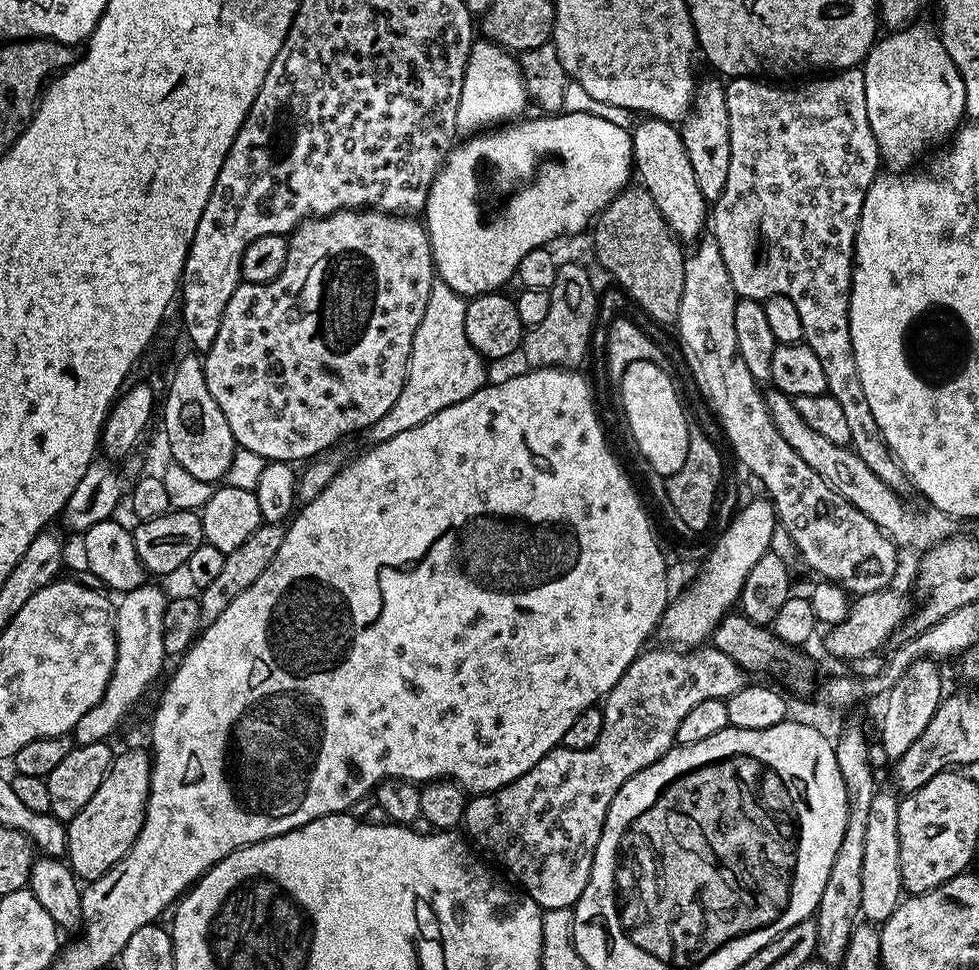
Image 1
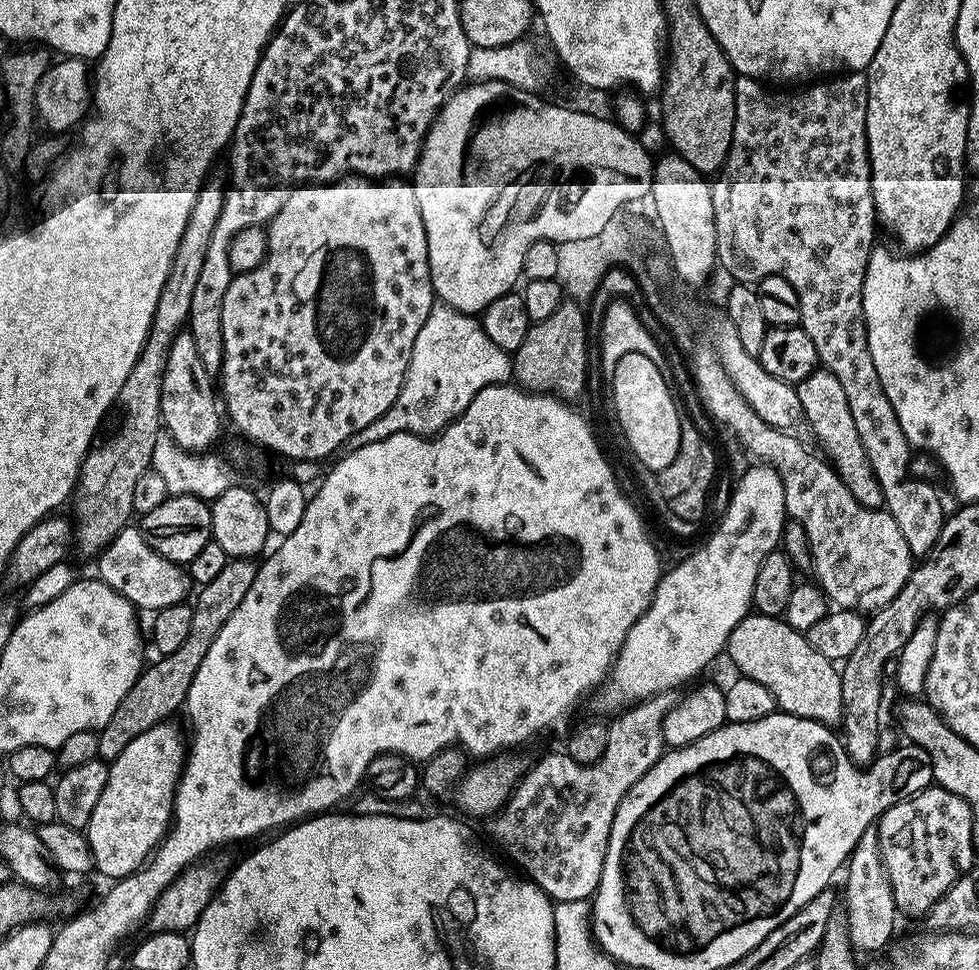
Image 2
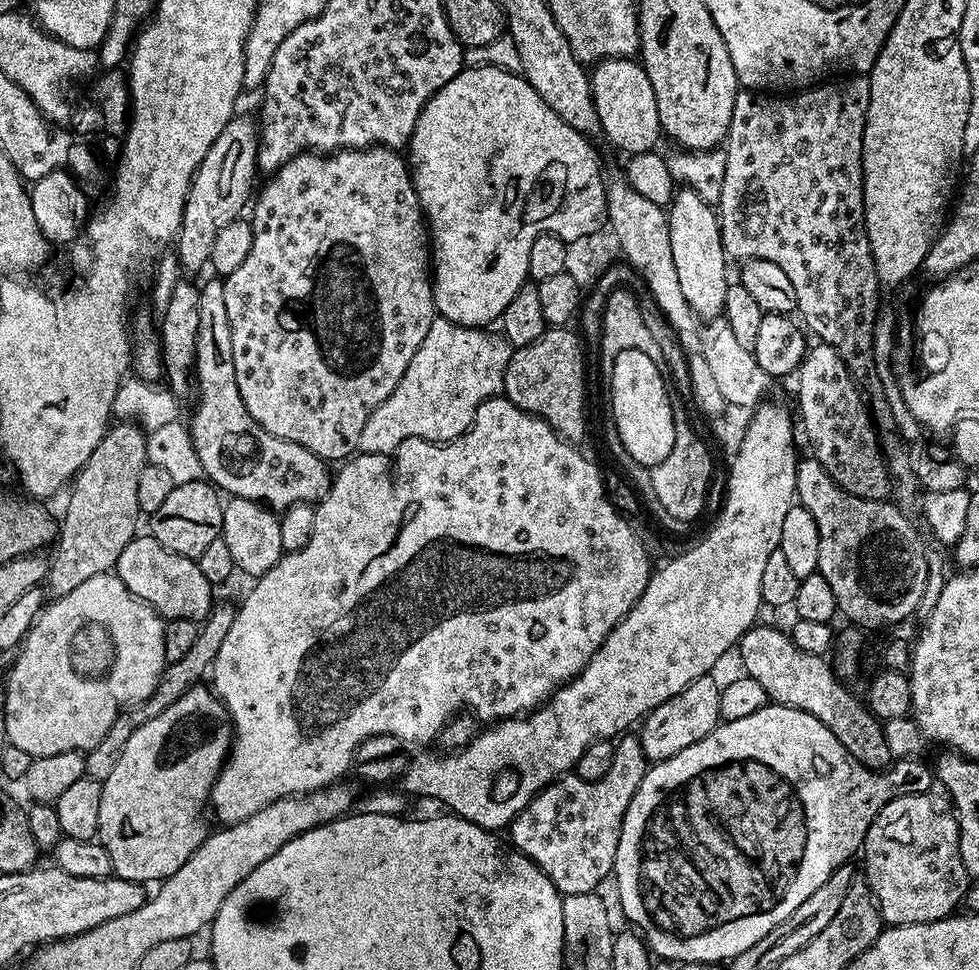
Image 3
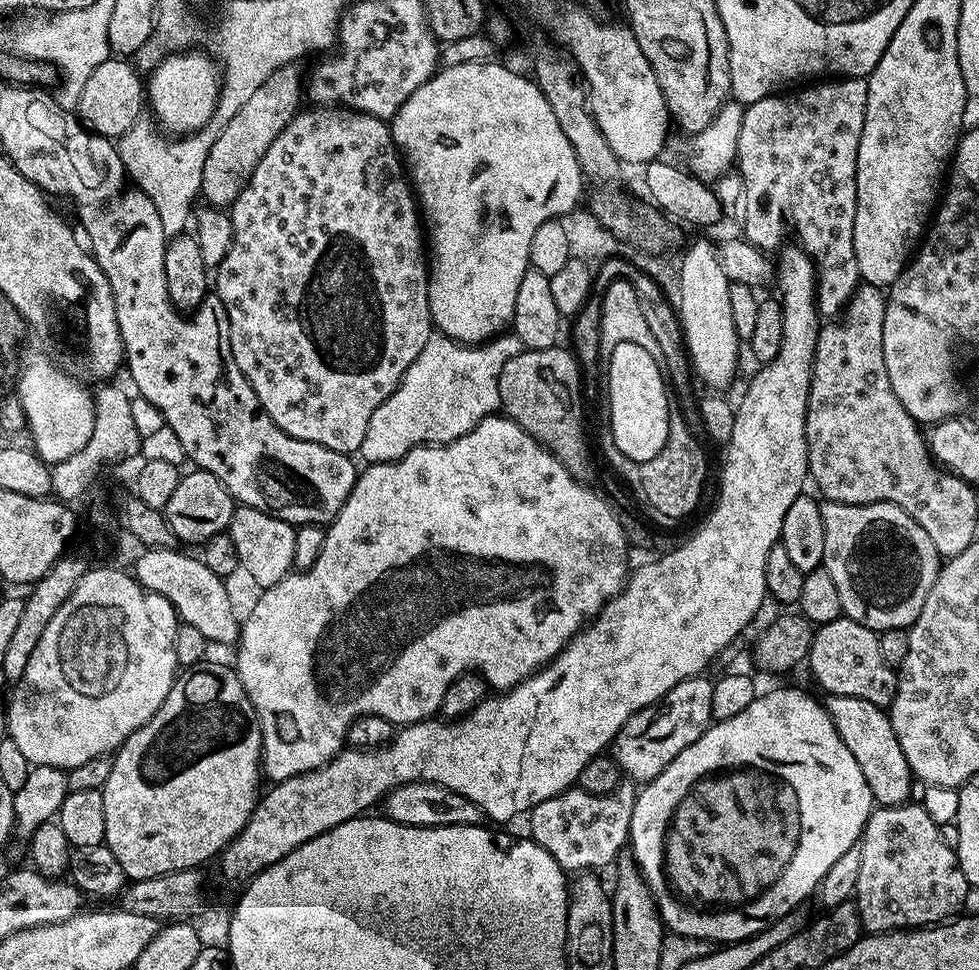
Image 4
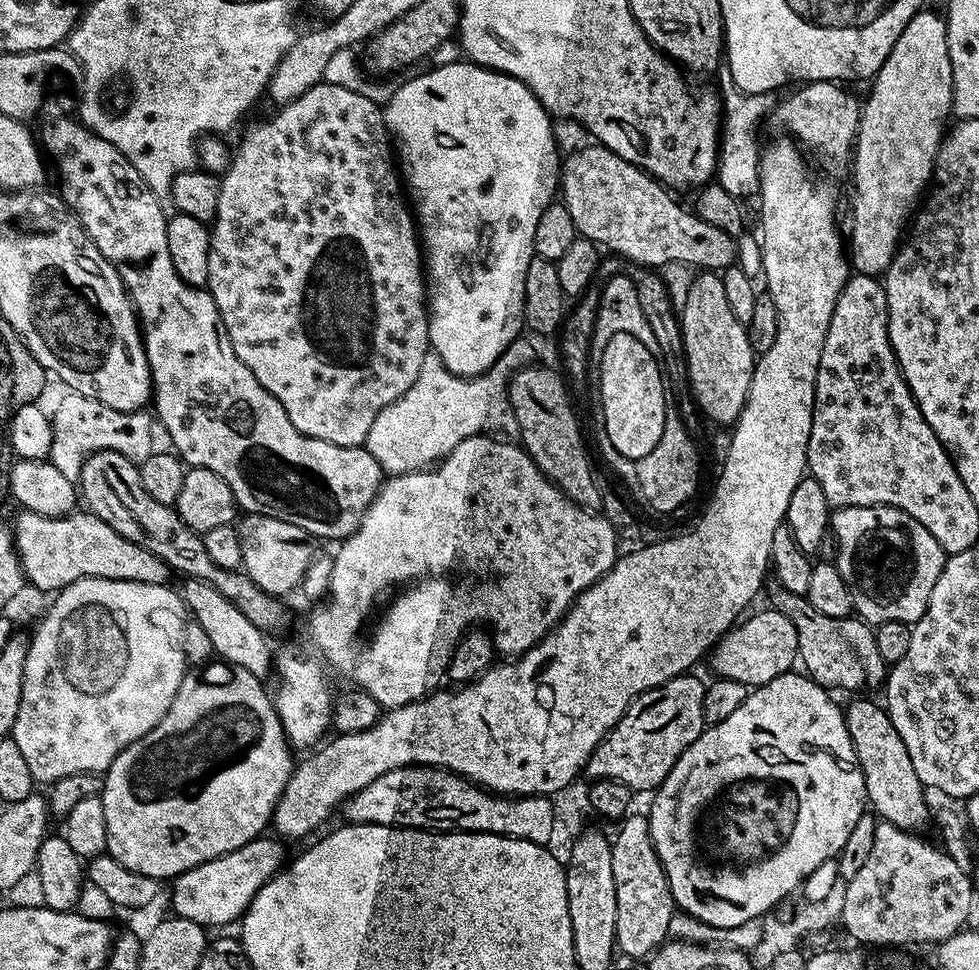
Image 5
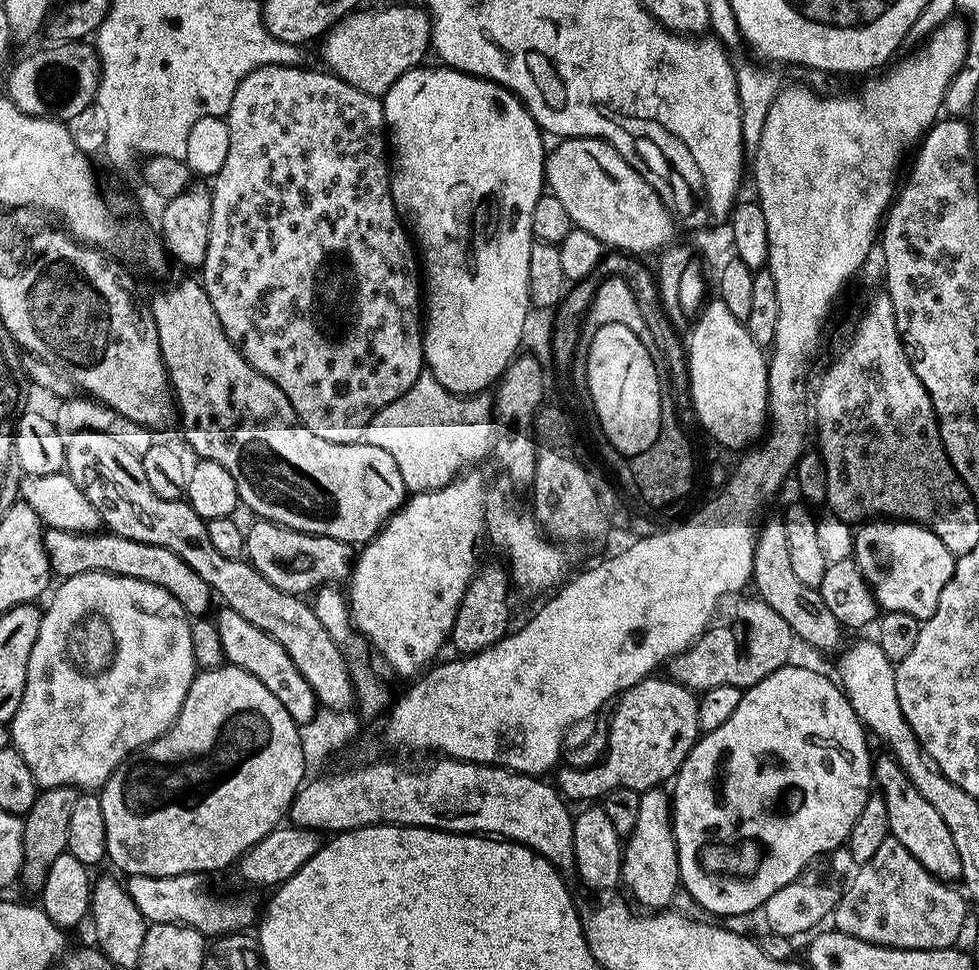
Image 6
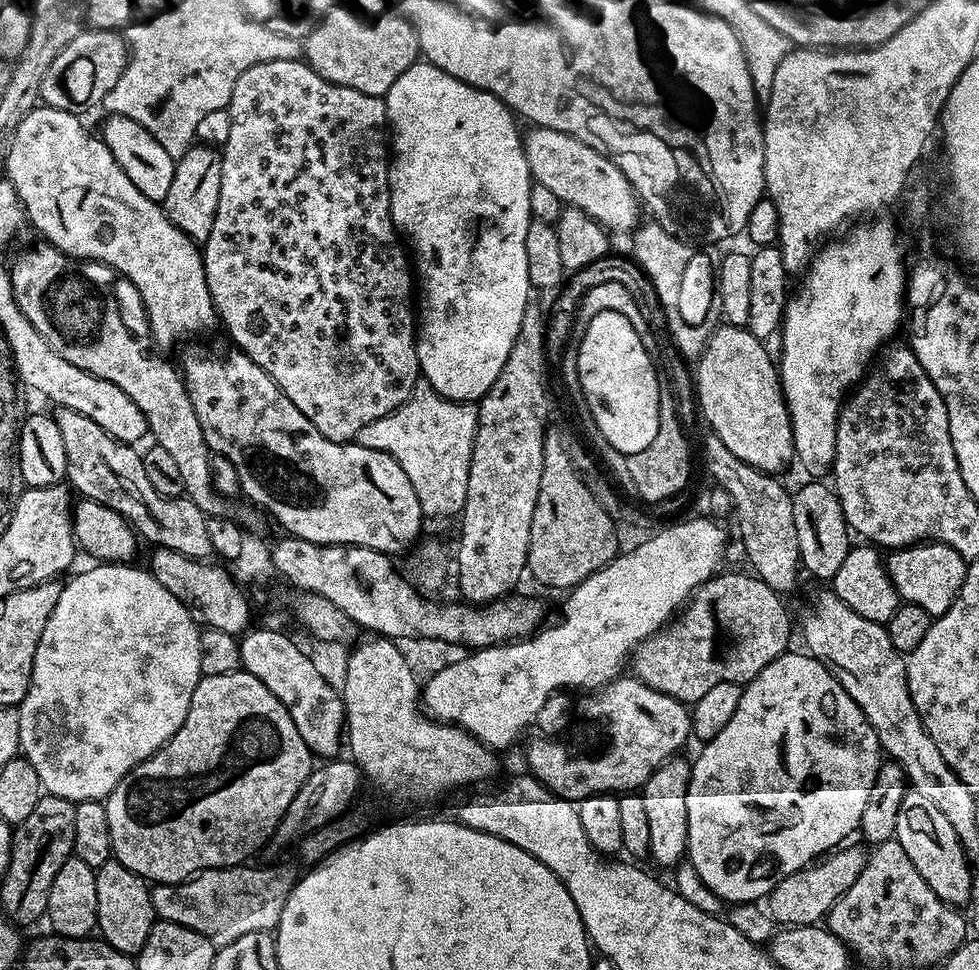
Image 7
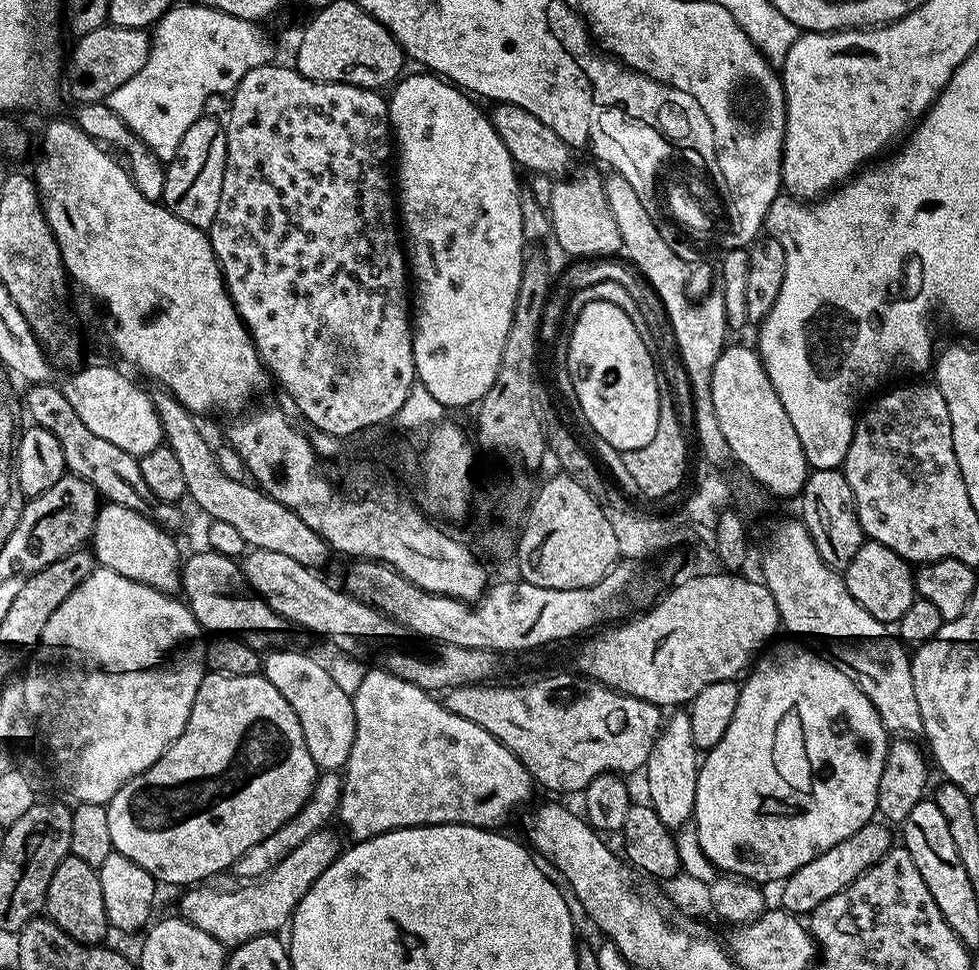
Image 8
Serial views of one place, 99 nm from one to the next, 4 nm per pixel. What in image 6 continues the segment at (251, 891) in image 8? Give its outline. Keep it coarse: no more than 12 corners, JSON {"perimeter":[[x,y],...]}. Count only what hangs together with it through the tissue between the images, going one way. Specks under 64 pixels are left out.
{"perimeter":[[199,872],[128,876],[149,925],[205,938],[257,923],[246,897],[212,896]]}

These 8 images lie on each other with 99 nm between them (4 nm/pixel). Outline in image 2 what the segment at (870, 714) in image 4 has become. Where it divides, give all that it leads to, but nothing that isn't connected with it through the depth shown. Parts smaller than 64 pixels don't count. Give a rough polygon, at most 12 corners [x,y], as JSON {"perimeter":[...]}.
{"perimeter":[[779,616],[728,639],[739,675],[777,709],[836,726],[840,668]]}

